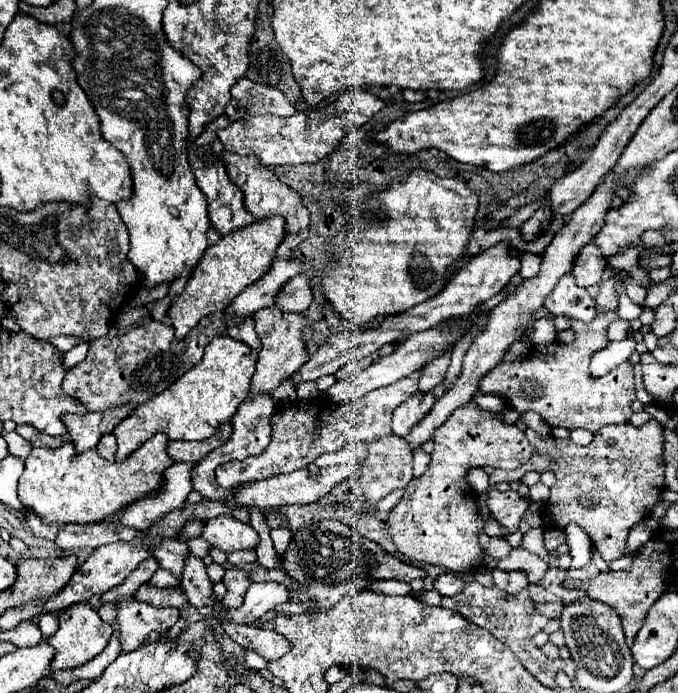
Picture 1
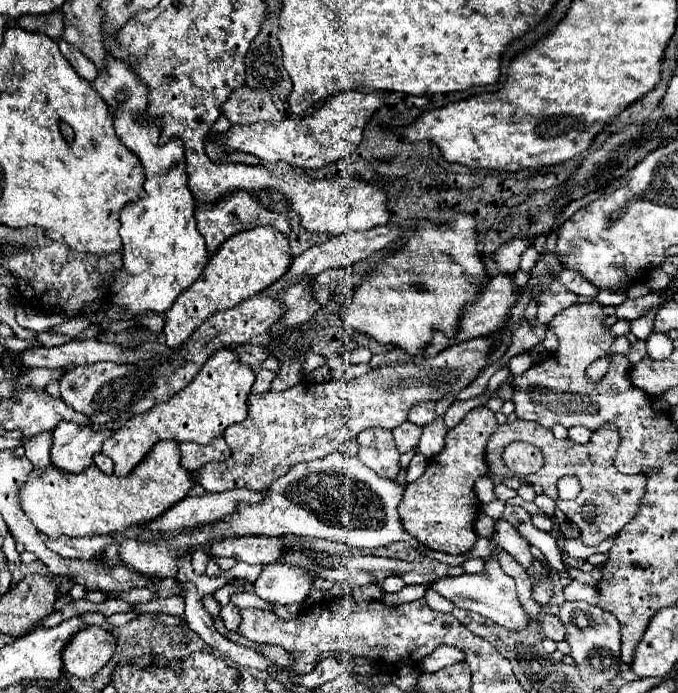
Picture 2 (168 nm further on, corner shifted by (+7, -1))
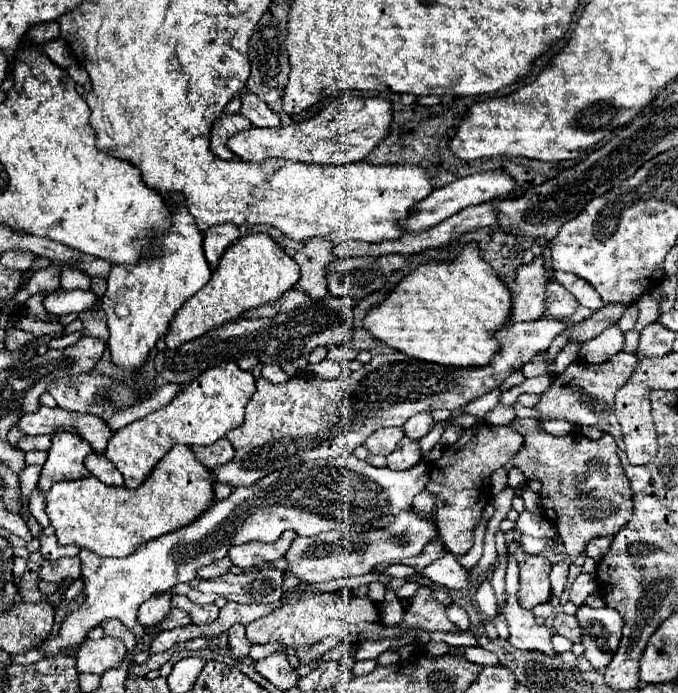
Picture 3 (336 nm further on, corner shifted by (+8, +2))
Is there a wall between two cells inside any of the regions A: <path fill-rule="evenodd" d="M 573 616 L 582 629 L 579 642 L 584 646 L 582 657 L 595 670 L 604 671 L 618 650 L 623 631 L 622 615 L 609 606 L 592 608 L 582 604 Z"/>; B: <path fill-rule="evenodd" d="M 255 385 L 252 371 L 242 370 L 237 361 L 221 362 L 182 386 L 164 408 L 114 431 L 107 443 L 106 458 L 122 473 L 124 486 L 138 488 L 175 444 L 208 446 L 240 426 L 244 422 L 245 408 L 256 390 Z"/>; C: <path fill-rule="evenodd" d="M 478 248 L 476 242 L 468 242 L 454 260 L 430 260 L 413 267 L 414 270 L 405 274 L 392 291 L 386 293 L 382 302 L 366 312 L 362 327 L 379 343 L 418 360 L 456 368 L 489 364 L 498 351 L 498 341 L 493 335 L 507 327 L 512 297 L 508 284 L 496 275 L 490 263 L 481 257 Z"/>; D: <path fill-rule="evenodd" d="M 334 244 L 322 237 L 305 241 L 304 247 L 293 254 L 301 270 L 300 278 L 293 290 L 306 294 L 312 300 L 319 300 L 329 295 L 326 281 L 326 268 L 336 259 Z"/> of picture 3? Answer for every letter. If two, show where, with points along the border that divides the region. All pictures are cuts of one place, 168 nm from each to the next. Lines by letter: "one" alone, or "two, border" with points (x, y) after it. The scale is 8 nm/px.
A: one
B: one
C: one
D: one

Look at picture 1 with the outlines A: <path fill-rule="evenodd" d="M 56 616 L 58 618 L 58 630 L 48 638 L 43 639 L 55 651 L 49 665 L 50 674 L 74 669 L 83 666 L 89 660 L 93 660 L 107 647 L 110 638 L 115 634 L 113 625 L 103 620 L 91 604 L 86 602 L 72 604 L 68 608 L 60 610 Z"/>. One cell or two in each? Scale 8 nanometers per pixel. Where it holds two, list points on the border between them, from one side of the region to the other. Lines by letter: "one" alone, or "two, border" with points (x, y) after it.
A: one

